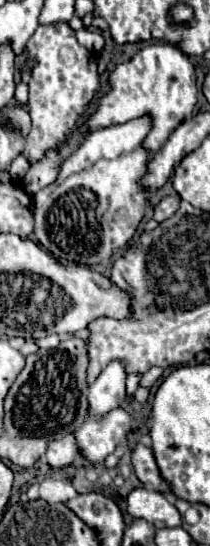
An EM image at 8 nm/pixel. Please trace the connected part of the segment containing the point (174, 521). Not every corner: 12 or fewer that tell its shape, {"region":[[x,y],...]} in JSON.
{"region":[[159,491],[129,493],[127,511],[155,529],[181,525]]}

